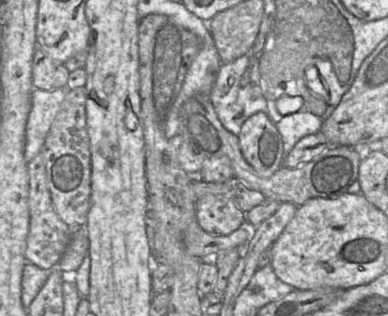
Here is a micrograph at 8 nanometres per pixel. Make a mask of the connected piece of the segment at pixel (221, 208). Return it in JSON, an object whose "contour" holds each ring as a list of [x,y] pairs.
{"contour":[[[207,196],[195,201],[196,222],[211,235],[228,235],[246,222],[246,213],[233,201]]]}

